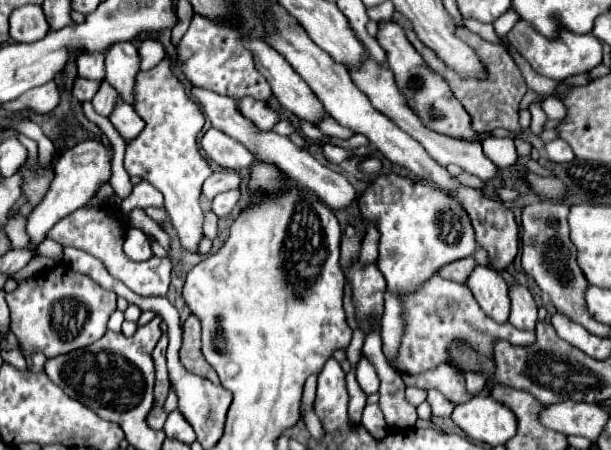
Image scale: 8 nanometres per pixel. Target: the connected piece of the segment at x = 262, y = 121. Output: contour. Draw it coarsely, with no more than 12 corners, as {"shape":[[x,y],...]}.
{"shape":[[239,102],[241,114],[259,130],[271,130],[279,116],[265,102]]}

